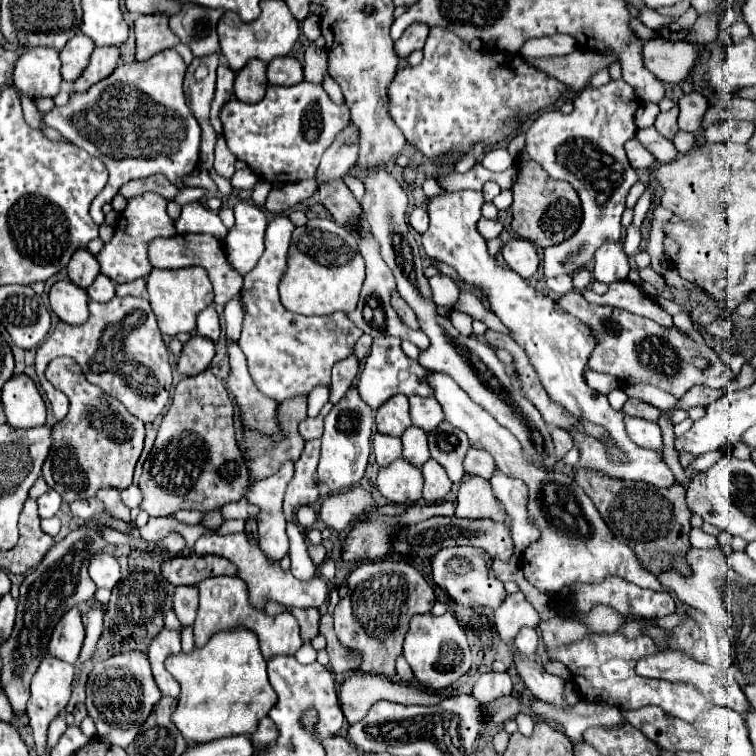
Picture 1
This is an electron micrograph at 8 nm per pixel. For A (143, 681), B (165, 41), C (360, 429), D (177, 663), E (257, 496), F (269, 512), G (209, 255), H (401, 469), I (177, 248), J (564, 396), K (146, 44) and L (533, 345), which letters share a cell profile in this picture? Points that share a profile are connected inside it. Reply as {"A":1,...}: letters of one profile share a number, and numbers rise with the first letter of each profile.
{"A":1,"B":2,"C":3,"D":4,"E":5,"F":5,"G":6,"H":7,"I":6,"J":8,"K":2,"L":8}

